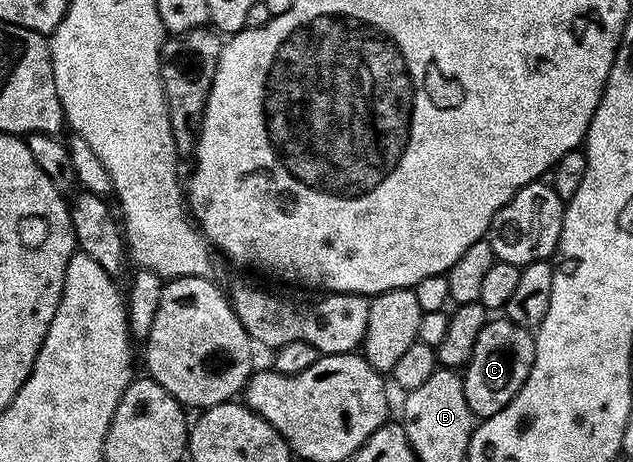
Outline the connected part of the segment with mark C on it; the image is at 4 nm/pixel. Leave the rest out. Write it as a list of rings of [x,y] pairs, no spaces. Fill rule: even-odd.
[[[505,315],[487,320],[484,331],[476,339],[476,347],[472,347],[470,362],[462,373],[464,399],[468,399],[468,407],[475,418],[485,419],[496,415],[524,387],[534,362],[534,338],[531,330],[512,323]]]

